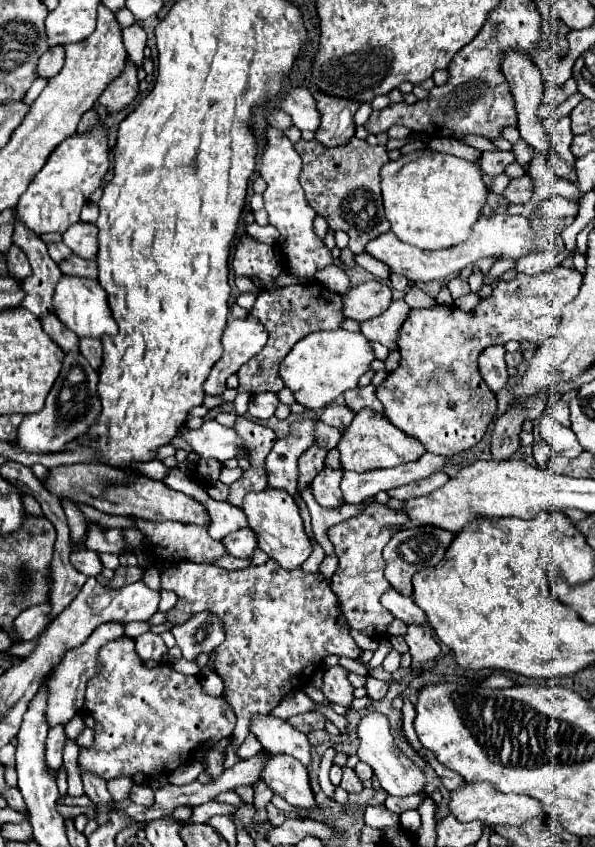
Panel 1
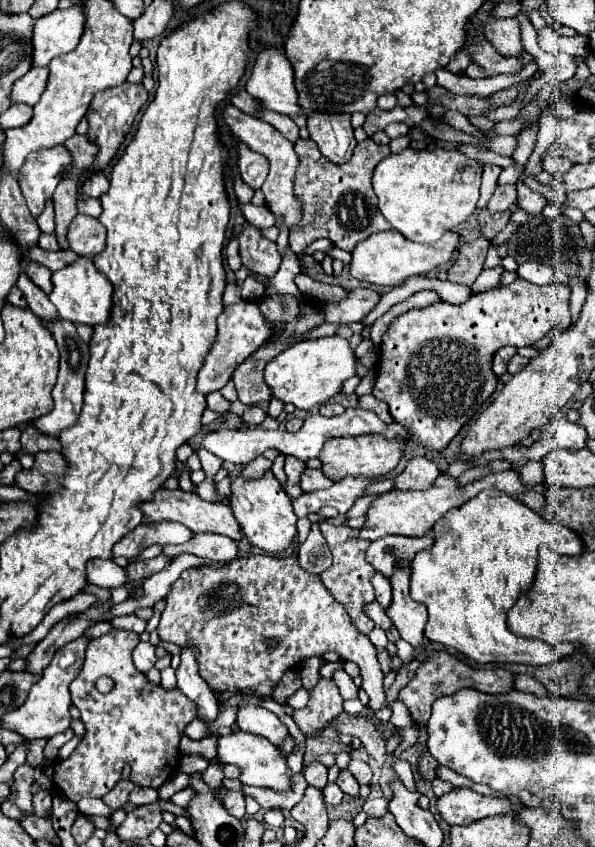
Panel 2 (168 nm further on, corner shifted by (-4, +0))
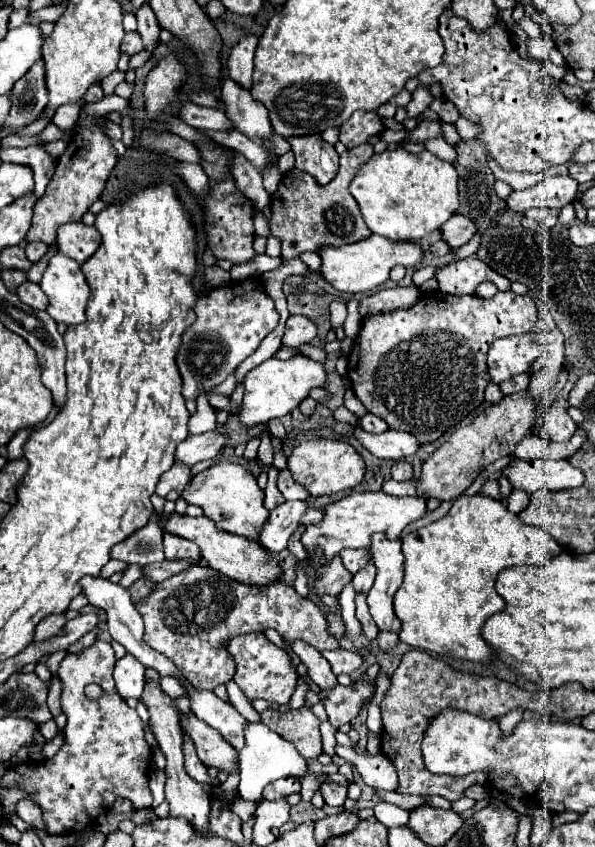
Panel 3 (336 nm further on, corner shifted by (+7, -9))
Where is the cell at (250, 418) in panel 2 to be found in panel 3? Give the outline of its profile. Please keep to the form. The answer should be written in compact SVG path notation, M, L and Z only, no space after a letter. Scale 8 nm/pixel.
M208 431L208 433L200 433L200 435L188 435L186 441L182 441L178 445L176 451L176 461L182 461L184 465L192 467L198 461L204 459L212 459L218 455L218 451L224 449L228 441L228 433L226 431Z

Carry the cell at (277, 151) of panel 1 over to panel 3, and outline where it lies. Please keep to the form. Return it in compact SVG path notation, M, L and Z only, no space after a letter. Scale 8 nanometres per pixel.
M184 103L180 109L180 119L202 131L232 131L234 125L228 121L222 109L206 109L194 103Z

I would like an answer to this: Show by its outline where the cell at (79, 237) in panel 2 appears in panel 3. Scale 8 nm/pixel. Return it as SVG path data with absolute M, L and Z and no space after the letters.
M82 221L66 223L58 229L58 251L76 263L84 263L100 245L100 233Z

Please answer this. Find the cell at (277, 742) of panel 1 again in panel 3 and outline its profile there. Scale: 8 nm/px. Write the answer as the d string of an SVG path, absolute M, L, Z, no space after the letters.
M180 679L180 683L187 688L192 697L192 711L198 719L206 721L210 727L220 731L220 735L232 743L234 749L242 749L246 745L244 741L244 729L248 721L236 711L236 707L228 701L222 701L216 697L216 693L210 691L196 691L187 680Z

